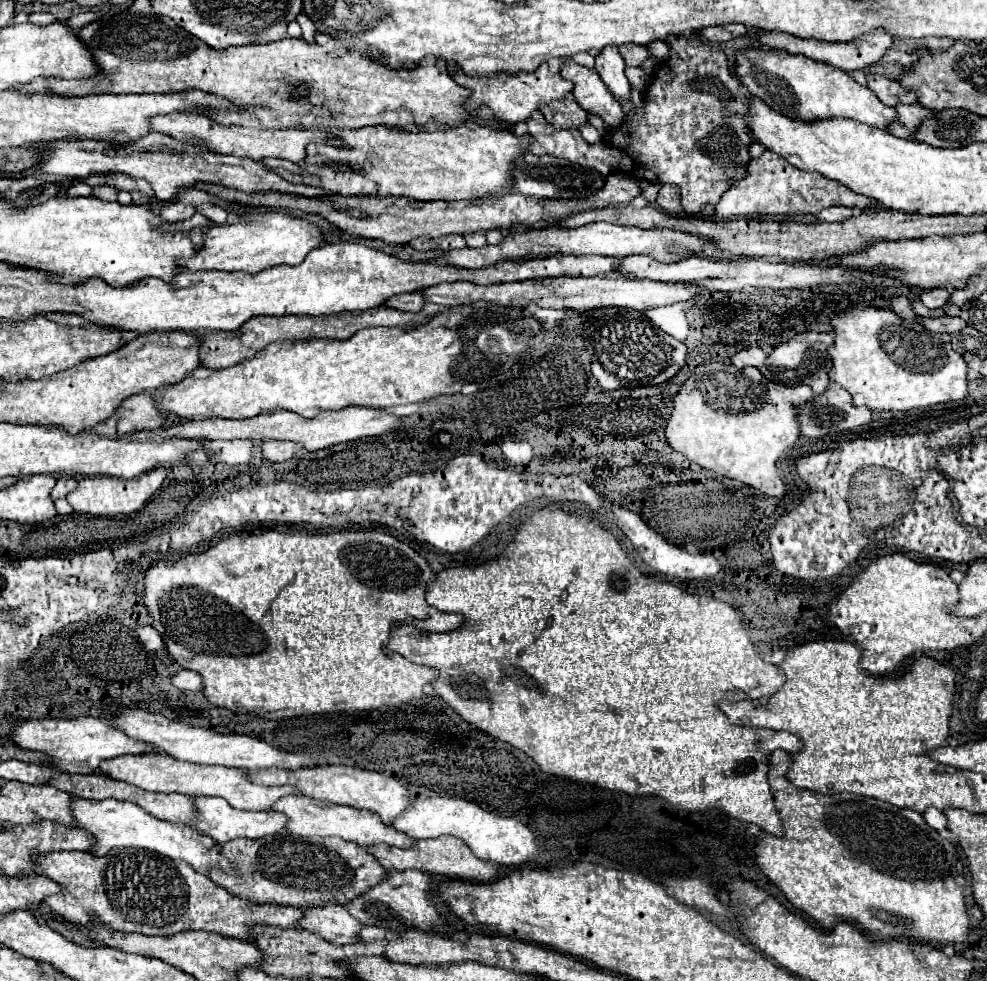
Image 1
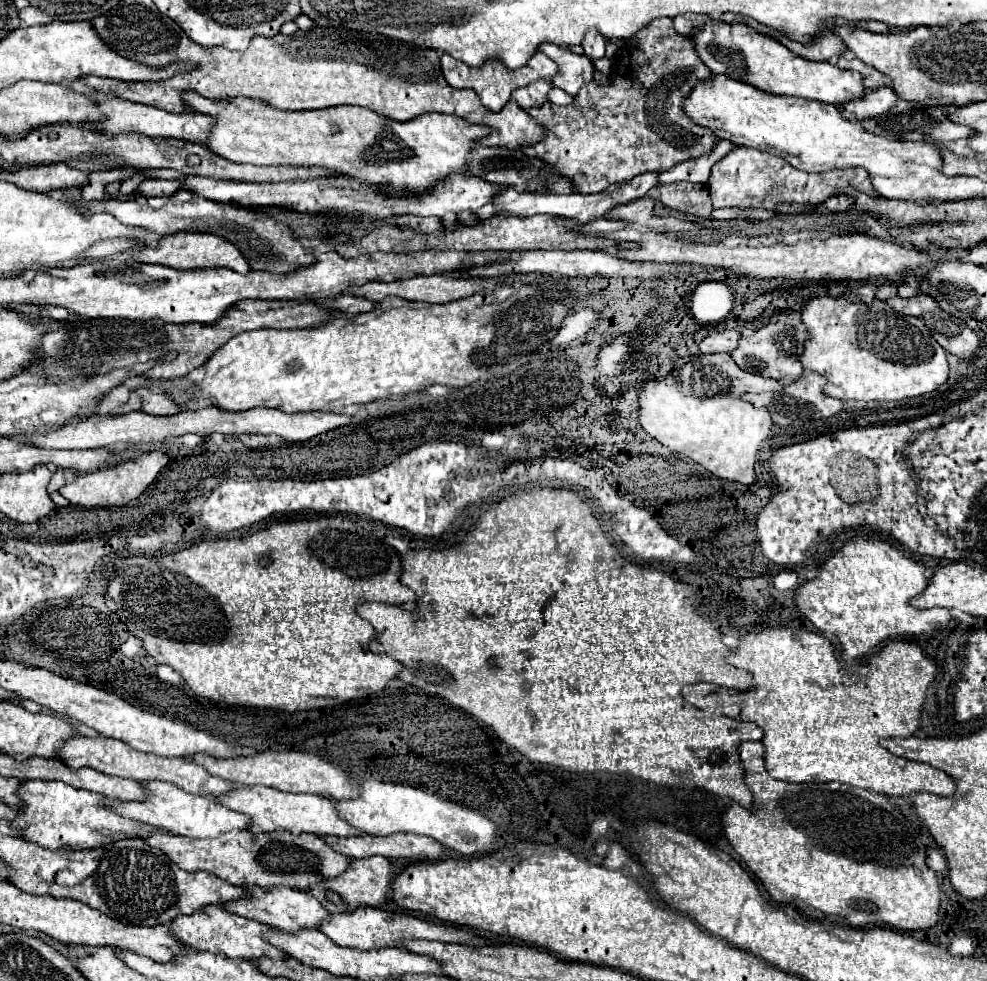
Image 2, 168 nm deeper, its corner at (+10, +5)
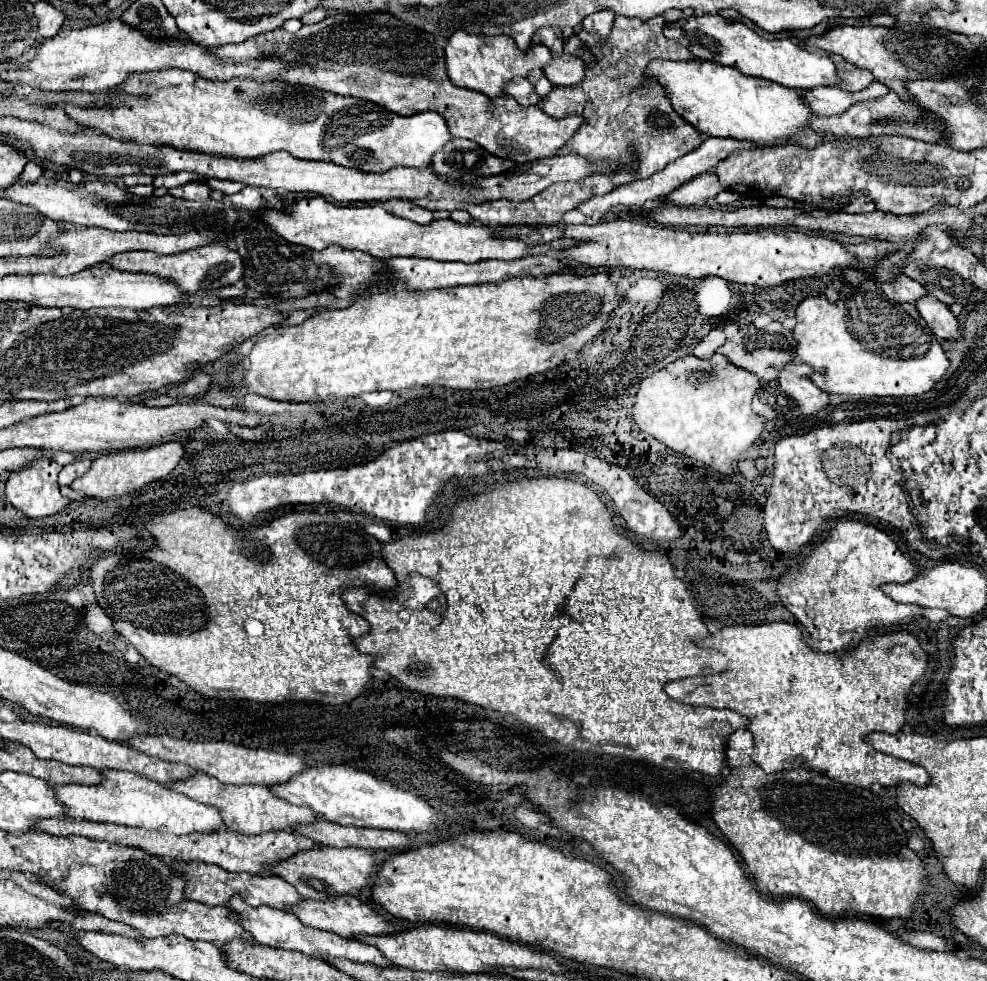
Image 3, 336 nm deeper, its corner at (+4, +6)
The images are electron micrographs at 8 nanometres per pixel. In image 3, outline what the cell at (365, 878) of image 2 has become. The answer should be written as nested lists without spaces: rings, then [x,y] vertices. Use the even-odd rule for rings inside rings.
[[[314,848],[306,852],[298,852],[284,862],[278,862],[270,870],[274,876],[284,878],[286,882],[292,882],[292,886],[298,890],[302,898],[314,898],[314,900],[328,900],[330,896],[340,894],[354,894],[360,892],[360,888],[368,886],[372,882],[374,874],[374,858],[364,848]]]

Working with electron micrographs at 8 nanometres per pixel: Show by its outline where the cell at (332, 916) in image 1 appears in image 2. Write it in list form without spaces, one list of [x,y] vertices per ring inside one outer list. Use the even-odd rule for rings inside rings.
[[[250,887],[246,891],[254,891],[254,899],[258,899],[258,903],[226,903],[224,909],[230,909],[232,913],[238,913],[242,917],[256,919],[270,927],[282,929],[286,933],[298,933],[300,929],[320,929],[322,921],[328,919],[328,909],[318,899],[314,899],[312,893],[294,891],[290,887],[272,887],[270,891],[260,891],[260,887]]]

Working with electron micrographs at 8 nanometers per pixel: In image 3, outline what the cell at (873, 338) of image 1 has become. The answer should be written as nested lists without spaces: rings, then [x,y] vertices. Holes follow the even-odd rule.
[[[862,280],[858,286],[854,286],[854,298],[840,298],[836,302],[828,302],[824,296],[808,296],[798,308],[796,308],[796,320],[798,324],[794,326],[792,334],[796,338],[796,354],[798,358],[808,364],[812,368],[812,374],[810,374],[810,380],[822,388],[824,392],[828,394],[852,394],[852,396],[920,396],[928,390],[932,390],[932,386],[944,376],[944,372],[948,370],[950,366],[950,360],[946,358],[942,346],[938,344],[936,336],[932,334],[932,330],[928,328],[928,324],[924,322],[924,318],[918,314],[916,306],[914,304],[896,304],[888,298],[884,298],[884,292],[880,288],[880,284],[872,282],[872,280]]]

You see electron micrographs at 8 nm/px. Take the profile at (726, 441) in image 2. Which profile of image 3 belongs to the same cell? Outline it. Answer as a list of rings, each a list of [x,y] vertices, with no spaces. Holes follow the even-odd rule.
[[[714,354],[710,360],[700,360],[696,356],[684,356],[668,364],[666,368],[658,370],[656,374],[644,378],[638,384],[638,394],[636,394],[636,404],[632,408],[632,416],[642,432],[664,442],[674,452],[694,458],[702,462],[704,466],[710,466],[716,472],[732,476],[736,460],[746,450],[752,448],[752,444],[756,442],[756,438],[760,436],[764,428],[764,418],[754,414],[750,408],[752,396],[758,392],[758,388],[760,388],[760,382],[754,374],[748,374],[746,370],[732,366],[722,354]]]

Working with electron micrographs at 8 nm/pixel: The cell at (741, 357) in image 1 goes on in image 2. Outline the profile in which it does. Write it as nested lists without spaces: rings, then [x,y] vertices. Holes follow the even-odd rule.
[[[738,331],[714,333],[714,335],[708,335],[700,343],[700,351],[702,353],[732,353],[738,347],[738,341],[740,341],[740,333]]]

